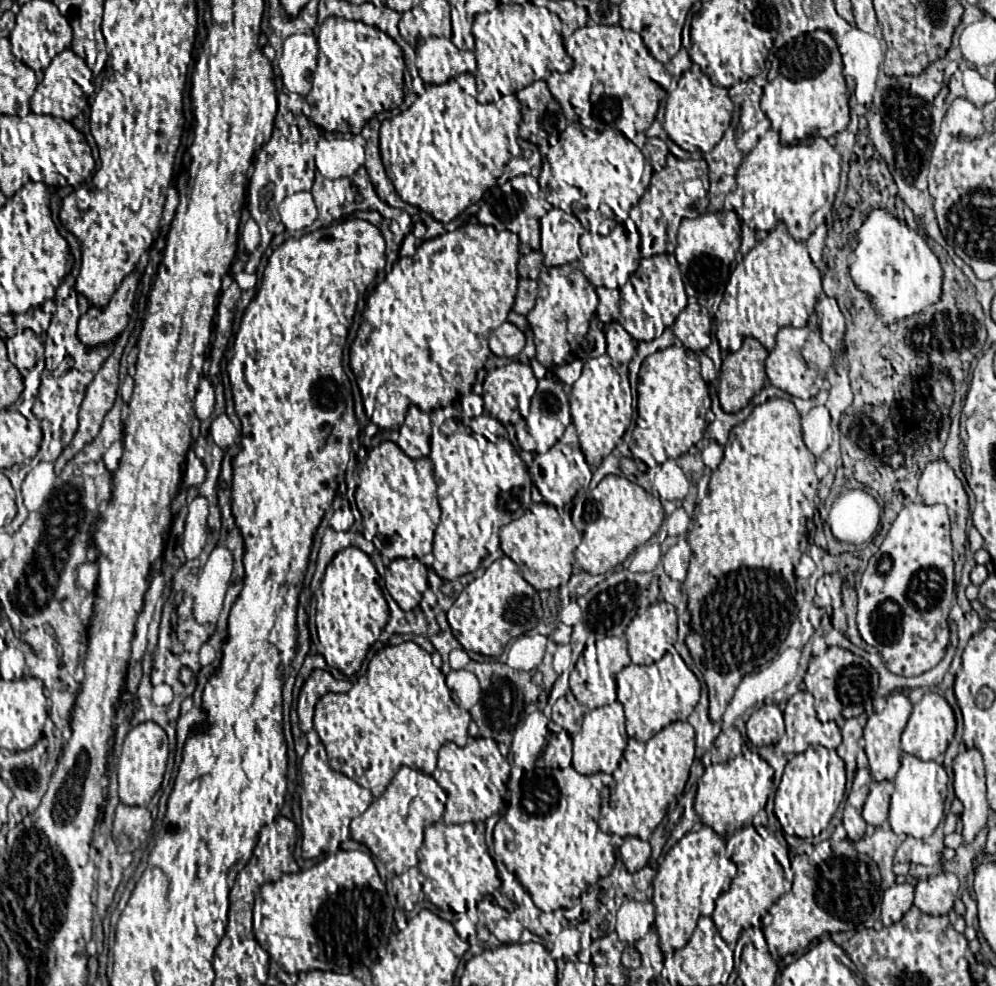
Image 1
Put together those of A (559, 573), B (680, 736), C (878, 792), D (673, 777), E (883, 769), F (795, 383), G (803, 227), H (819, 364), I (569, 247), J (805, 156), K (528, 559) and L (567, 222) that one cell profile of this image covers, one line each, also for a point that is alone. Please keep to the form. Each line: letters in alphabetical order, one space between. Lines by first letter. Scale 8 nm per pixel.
A K
B D
C
E
F H
G J
I L

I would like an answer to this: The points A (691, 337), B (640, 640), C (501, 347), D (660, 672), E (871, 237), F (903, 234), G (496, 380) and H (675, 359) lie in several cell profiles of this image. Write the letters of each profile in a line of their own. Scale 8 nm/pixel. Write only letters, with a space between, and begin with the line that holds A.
A
B
C
D
E F
G
H

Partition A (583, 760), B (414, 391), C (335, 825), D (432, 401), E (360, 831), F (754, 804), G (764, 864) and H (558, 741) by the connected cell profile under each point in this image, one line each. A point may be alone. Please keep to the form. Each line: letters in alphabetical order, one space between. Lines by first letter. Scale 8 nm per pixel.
A
B D
C
E
F
G
H

